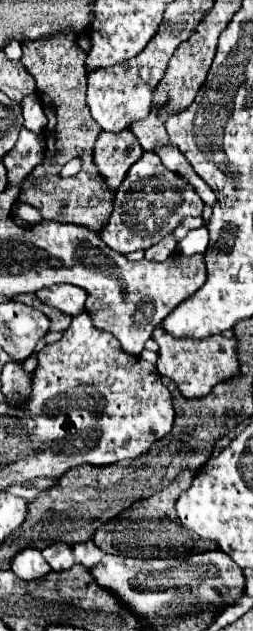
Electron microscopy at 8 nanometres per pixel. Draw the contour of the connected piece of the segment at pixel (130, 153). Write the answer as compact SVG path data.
M121 130L117 134L113 132L99 134L93 150L93 160L97 164L101 178L105 178L105 184L109 186L111 194L117 192L129 166L137 162L141 154L143 148L129 130Z

